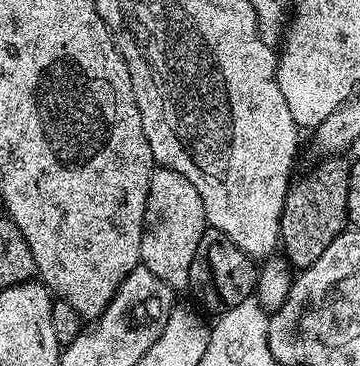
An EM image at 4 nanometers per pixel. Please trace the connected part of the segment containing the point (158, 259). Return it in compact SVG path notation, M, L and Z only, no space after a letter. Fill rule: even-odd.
M158 166L149 179L148 199L145 206L141 235L141 263L155 277L175 291L189 284L191 261L206 229L203 199L195 185L177 170Z

